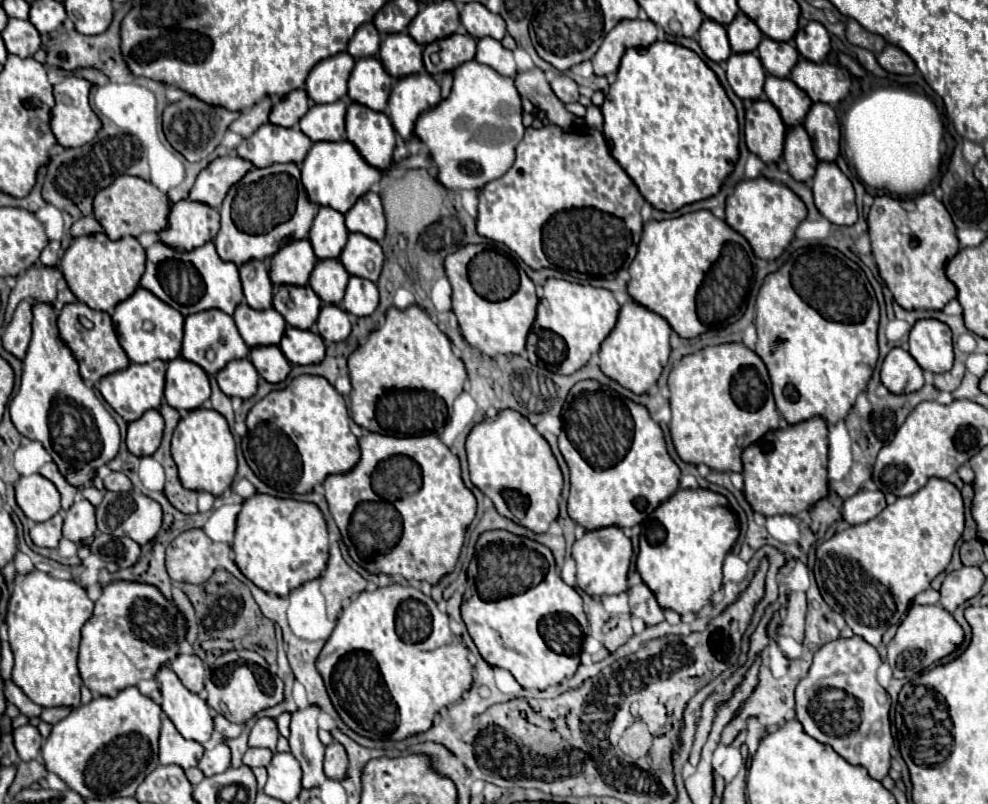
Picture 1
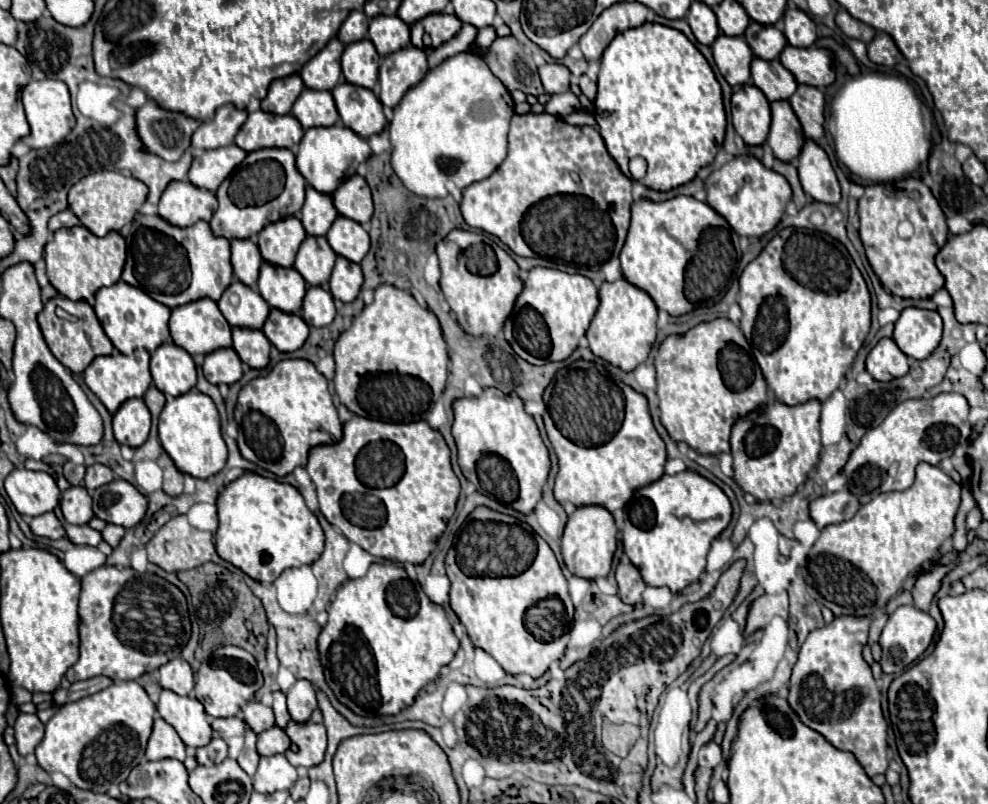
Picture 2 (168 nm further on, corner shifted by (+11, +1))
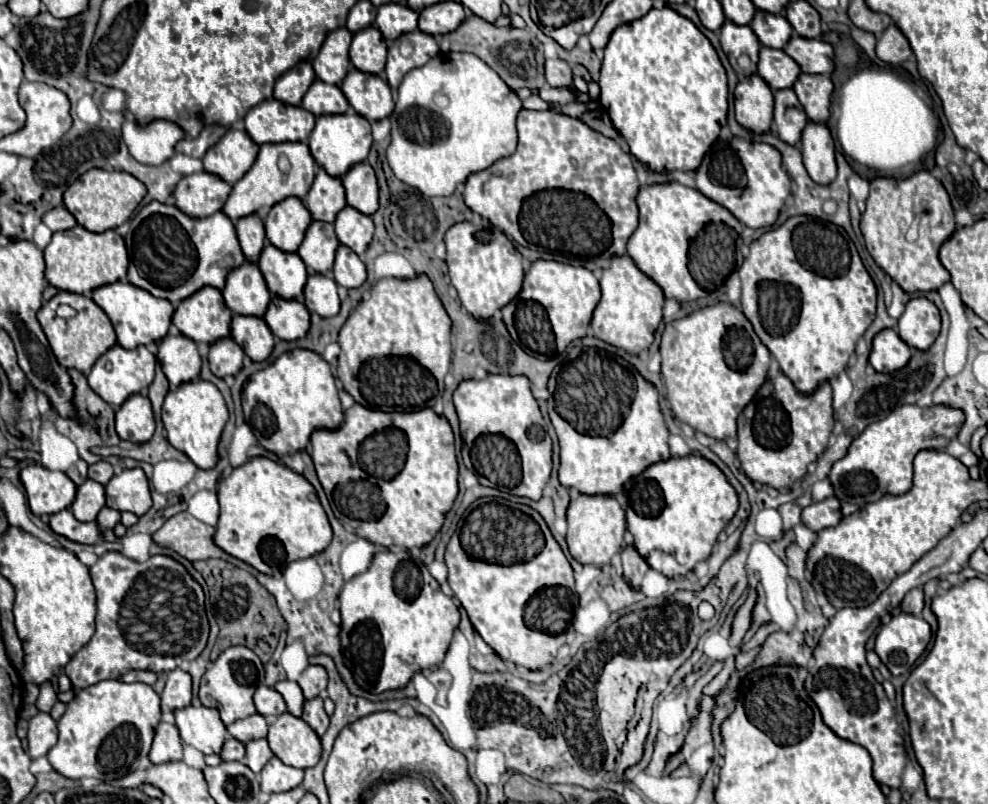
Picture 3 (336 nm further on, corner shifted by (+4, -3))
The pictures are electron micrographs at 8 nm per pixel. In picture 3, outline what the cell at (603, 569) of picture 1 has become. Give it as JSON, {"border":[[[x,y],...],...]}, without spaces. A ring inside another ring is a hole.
{"border":[[[579,495],[567,507],[567,545],[571,555],[583,565],[607,565],[621,549],[625,533],[625,511],[613,495]]]}

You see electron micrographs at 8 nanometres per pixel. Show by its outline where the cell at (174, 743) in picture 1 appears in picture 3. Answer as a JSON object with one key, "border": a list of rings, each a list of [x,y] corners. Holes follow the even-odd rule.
{"border":[[[161,721],[155,727],[149,761],[159,765],[159,763],[169,763],[169,761],[179,761],[179,759],[183,759],[183,745],[181,745],[179,731],[175,725]]]}

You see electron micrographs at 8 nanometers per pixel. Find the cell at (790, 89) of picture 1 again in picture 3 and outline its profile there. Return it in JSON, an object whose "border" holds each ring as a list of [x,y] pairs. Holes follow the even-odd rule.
{"border":[[[761,47],[757,73],[769,83],[769,87],[773,91],[777,91],[777,89],[793,87],[793,83],[799,77],[801,69],[783,49]]]}

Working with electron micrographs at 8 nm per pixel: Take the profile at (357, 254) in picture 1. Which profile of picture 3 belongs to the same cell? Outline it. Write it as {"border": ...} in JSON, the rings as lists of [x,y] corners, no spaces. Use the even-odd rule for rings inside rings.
{"border":[[[343,207],[335,219],[335,233],[343,245],[353,249],[357,255],[363,255],[373,239],[373,219],[355,211],[353,207]]]}

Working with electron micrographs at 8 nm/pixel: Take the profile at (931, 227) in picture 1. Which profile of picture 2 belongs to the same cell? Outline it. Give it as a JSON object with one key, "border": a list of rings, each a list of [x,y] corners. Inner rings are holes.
{"border":[[[904,179],[894,185],[894,191],[880,183],[868,185],[858,201],[858,217],[860,239],[868,263],[892,295],[904,299],[930,299],[944,287],[944,277],[940,275],[934,257],[948,241],[946,217],[930,189],[920,179]],[[900,221],[910,221],[914,225],[914,235],[910,239],[898,237],[896,227]]]}

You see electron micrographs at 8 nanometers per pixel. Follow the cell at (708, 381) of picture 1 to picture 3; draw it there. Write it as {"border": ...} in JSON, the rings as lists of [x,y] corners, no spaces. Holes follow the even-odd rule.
{"border":[[[717,303],[711,307],[697,309],[683,319],[665,325],[661,337],[661,373],[665,377],[667,399],[679,421],[689,423],[695,431],[711,435],[715,439],[737,437],[735,421],[743,407],[755,397],[757,389],[767,379],[769,359],[767,347],[755,335],[751,321],[731,303]]]}

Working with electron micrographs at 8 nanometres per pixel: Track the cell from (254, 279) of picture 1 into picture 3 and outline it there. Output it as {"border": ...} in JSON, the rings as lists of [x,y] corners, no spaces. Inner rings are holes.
{"border":[[[259,213],[237,219],[235,229],[247,261],[257,261],[261,249],[265,247],[265,231],[263,231],[263,221]]]}

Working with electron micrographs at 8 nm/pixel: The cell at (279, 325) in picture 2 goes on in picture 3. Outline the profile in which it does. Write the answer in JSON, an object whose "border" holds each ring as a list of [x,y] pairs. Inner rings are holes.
{"border":[[[275,295],[263,317],[271,331],[285,341],[295,341],[309,329],[309,311],[297,299],[279,299]]]}

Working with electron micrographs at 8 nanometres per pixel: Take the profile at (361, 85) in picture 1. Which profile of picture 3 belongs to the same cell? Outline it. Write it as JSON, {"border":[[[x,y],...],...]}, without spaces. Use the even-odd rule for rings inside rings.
{"border":[[[365,27],[353,33],[349,47],[351,63],[365,73],[381,73],[387,55],[387,43],[377,27]]]}

